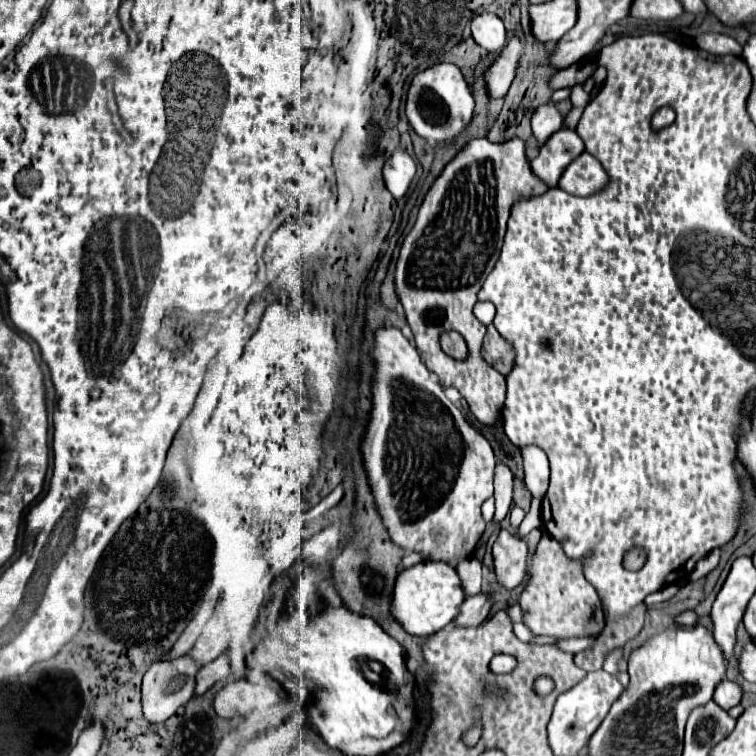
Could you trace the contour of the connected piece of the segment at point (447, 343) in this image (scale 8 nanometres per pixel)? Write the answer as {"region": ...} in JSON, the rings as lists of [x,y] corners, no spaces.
{"region":[[[444,332],[440,336],[440,344],[442,344],[442,350],[448,356],[454,356],[456,360],[466,358],[466,354],[464,354],[464,338],[458,332]]]}

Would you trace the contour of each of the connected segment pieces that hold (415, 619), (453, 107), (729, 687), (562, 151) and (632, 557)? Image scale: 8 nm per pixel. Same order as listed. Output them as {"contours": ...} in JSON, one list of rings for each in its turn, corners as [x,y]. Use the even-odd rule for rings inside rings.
{"contours":[[[[420,562],[412,568],[402,570],[396,576],[394,582],[394,592],[390,598],[390,612],[392,618],[396,622],[400,622],[400,626],[414,636],[430,636],[438,630],[442,630],[444,626],[448,626],[456,614],[458,614],[458,606],[462,604],[464,594],[460,588],[460,578],[456,574],[456,570],[444,562]]],[[[440,62],[424,72],[416,74],[410,82],[410,88],[406,92],[406,118],[414,132],[430,142],[446,142],[458,136],[464,126],[470,124],[474,110],[474,98],[464,82],[458,66]]],[[[722,680],[722,682],[716,686],[714,696],[712,696],[712,700],[714,700],[720,708],[724,708],[724,710],[740,704],[740,698],[742,698],[740,686],[738,686],[736,682],[730,682],[730,680]]],[[[562,128],[554,132],[552,138],[548,138],[546,144],[540,148],[538,156],[532,158],[532,174],[546,182],[548,188],[554,188],[568,162],[572,162],[572,158],[580,156],[582,152],[584,144],[580,136],[576,132],[568,132],[568,128]]],[[[638,548],[628,550],[628,554],[624,556],[624,560],[626,560],[624,568],[628,568],[628,570],[640,570],[644,566],[644,558],[646,558],[646,554],[642,550],[638,550]]]]}

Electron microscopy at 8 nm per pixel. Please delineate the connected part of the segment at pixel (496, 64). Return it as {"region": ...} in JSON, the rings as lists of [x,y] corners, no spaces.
{"region":[[[510,38],[500,54],[494,58],[490,68],[484,72],[484,82],[486,82],[486,92],[488,100],[502,98],[508,92],[508,86],[512,84],[512,78],[516,74],[518,58],[522,52],[522,44],[518,38]]]}

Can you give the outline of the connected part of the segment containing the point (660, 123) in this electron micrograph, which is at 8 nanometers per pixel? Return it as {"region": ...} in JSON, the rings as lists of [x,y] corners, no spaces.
{"region":[[[660,108],[660,110],[654,114],[654,118],[652,118],[652,128],[654,128],[654,130],[660,130],[660,128],[672,124],[674,118],[676,118],[676,114],[674,114],[672,108]]]}

